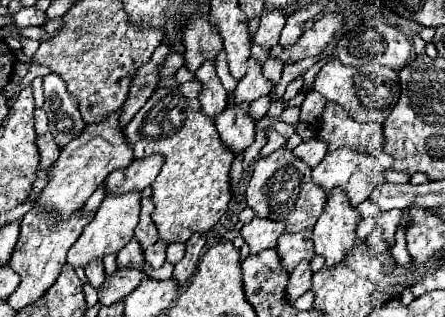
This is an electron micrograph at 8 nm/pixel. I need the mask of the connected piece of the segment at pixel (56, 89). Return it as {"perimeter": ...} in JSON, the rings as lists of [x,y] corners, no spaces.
{"perimeter":[[[50,73],[44,77],[44,111],[48,115],[48,127],[58,145],[66,145],[72,141],[82,127],[86,127],[84,119],[78,111],[78,101],[68,93],[62,77]]]}

